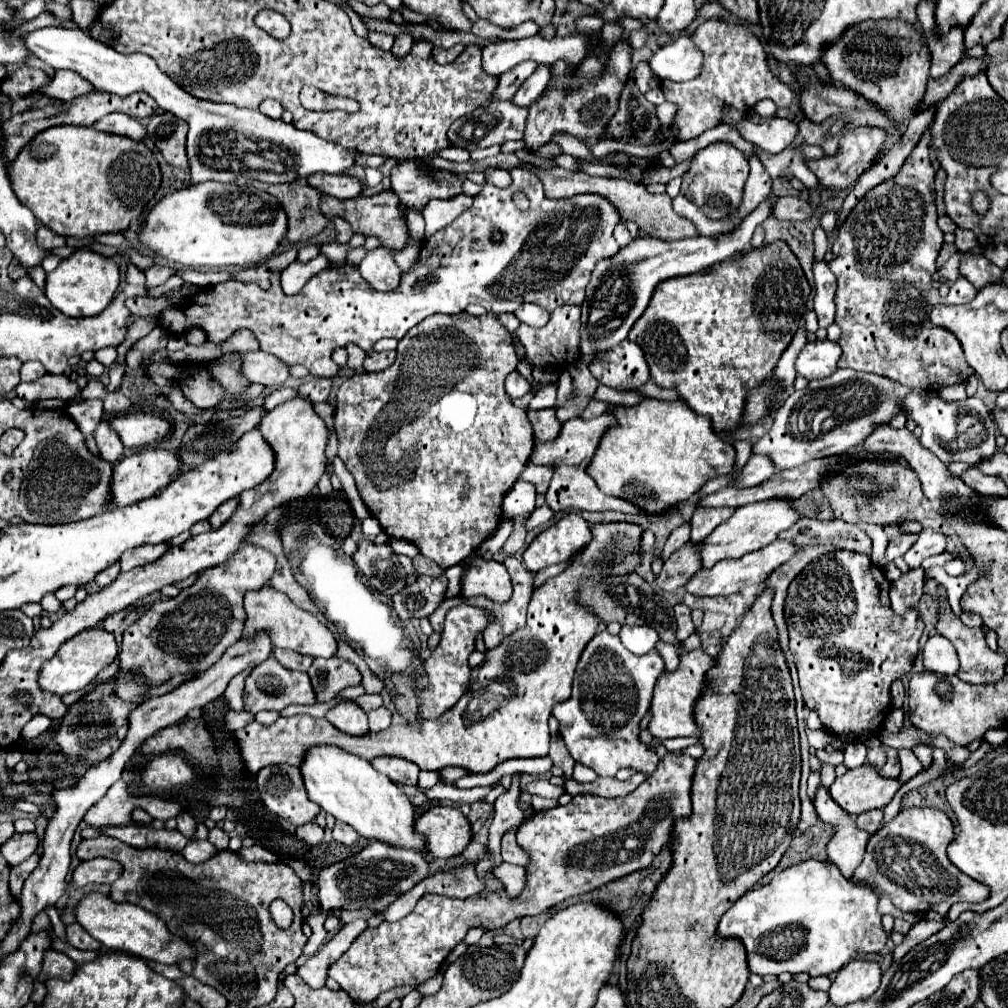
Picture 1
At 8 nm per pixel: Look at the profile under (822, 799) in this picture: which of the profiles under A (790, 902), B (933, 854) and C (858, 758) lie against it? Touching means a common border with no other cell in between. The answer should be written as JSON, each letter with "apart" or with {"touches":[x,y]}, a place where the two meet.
{"A":{"touches":[839,870]},"B":{"touches":[862,859]},"C":"apart"}

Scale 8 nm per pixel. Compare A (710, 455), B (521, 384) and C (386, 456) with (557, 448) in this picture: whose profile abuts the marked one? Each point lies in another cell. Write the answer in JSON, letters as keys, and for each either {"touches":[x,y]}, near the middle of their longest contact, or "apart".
{"A":{"touches":[594,479]},"B":"apart","C":{"touches":[531,450]}}

